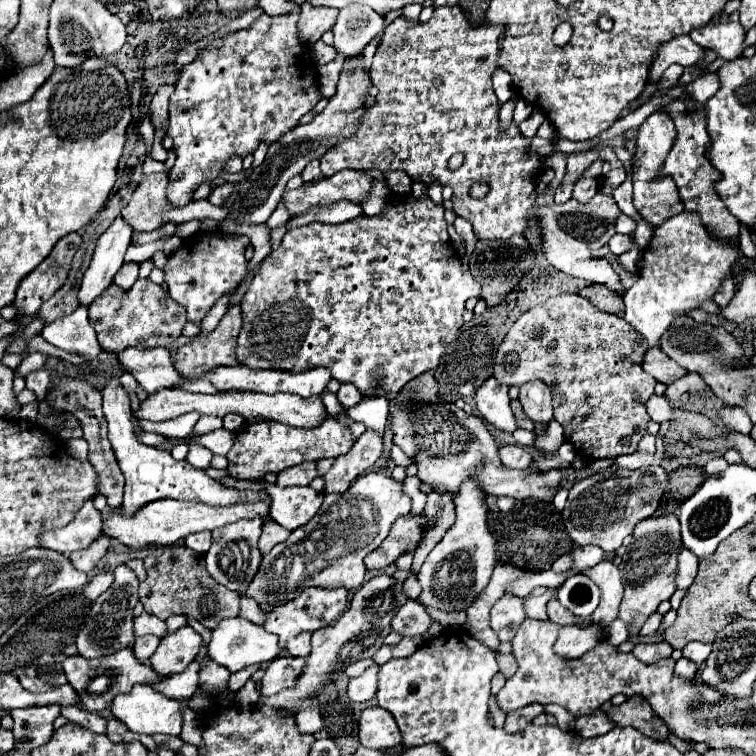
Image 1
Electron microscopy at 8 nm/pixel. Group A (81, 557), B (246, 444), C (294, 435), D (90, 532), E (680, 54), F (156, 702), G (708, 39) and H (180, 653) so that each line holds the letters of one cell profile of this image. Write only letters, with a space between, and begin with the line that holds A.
A
B C
D
E
F
G
H

